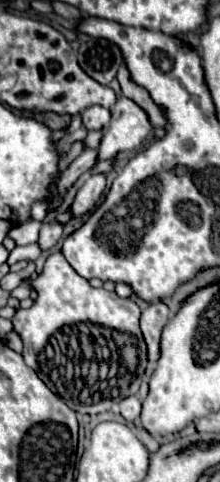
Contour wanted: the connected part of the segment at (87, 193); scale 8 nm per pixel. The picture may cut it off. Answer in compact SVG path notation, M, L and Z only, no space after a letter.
M93 175L91 179L87 179L79 187L79 191L77 191L77 195L75 195L75 199L73 199L71 207L69 207L71 217L73 219L81 217L87 211L91 211L93 207L97 207L97 203L101 201L103 191L105 191L105 175Z

